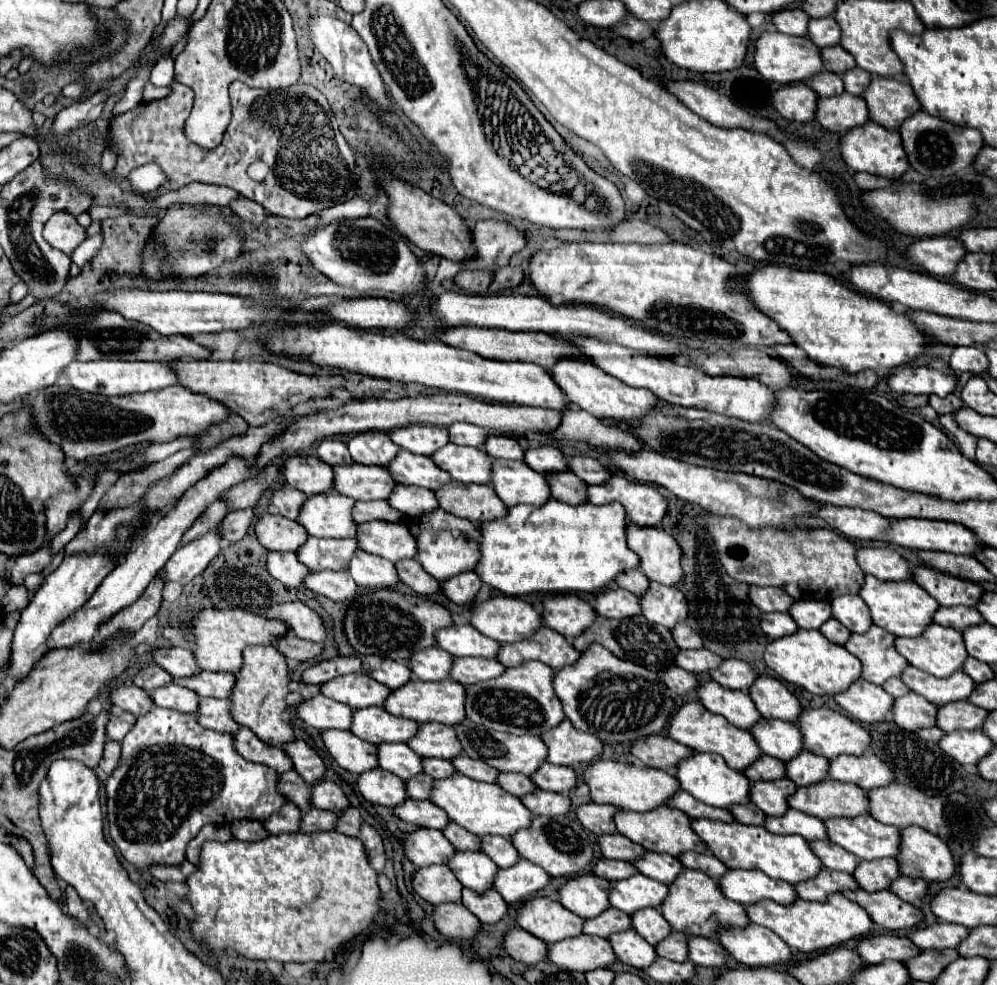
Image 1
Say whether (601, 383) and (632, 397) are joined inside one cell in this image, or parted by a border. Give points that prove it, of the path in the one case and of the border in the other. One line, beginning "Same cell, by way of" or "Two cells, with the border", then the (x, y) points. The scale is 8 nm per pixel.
Same cell, by way of (612, 383)

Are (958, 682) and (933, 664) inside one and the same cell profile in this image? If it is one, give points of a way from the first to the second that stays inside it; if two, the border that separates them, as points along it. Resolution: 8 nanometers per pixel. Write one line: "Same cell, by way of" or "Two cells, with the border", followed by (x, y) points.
Two cells, with the border (909, 665), (919, 668), (921, 671), (927, 672), (936, 678), (947, 678), (954, 672), (962, 669)

